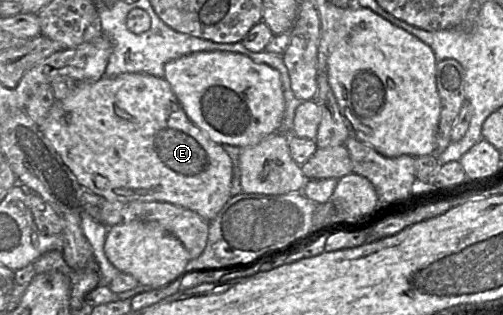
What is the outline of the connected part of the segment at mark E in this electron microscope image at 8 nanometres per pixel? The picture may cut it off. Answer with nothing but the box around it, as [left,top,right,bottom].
[40,73,233,223]

